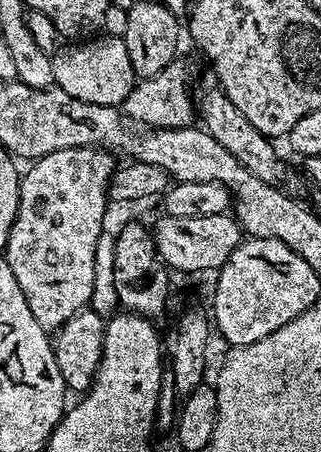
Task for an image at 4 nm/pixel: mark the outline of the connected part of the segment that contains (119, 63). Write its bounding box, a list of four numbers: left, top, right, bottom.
[52,37,135,107]

